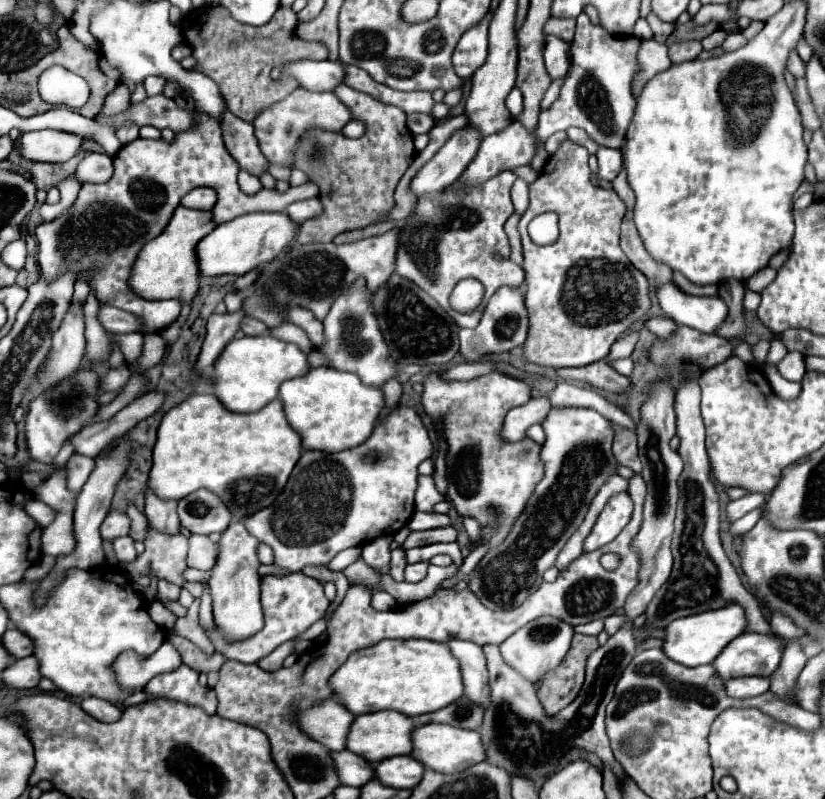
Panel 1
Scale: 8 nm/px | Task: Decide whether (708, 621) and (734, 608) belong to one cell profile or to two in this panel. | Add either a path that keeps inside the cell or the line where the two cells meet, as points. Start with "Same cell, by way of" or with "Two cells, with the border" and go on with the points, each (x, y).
Same cell, by way of (721, 618)

